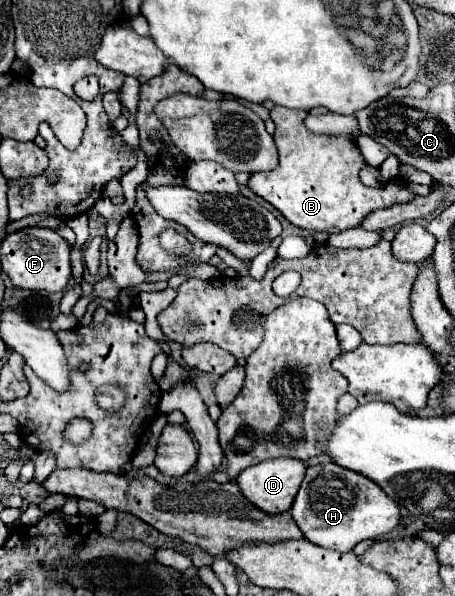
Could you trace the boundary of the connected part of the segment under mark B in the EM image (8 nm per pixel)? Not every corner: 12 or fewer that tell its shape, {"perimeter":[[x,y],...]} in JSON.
{"perimeter":[[274,107],[280,161],[248,187],[292,225],[338,233],[414,199],[362,185],[356,141]]}

